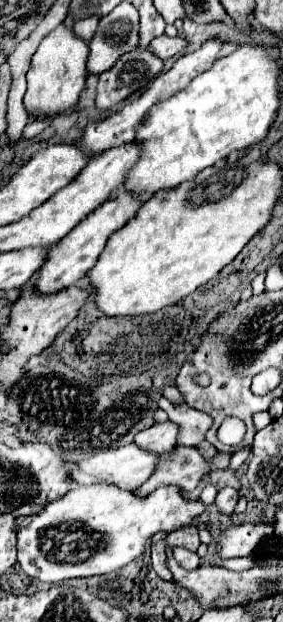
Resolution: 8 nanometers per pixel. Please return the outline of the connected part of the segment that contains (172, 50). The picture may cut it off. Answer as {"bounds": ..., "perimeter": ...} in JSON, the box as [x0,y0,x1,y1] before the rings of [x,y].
{"bounds":[149,34,187,60],"perimeter":[[[165,34],[157,36],[157,38],[149,44],[149,48],[151,48],[161,60],[173,58],[173,56],[179,54],[185,46],[187,46],[187,40],[185,40],[185,38],[179,38],[179,36],[169,38],[169,36],[165,36]]]}

